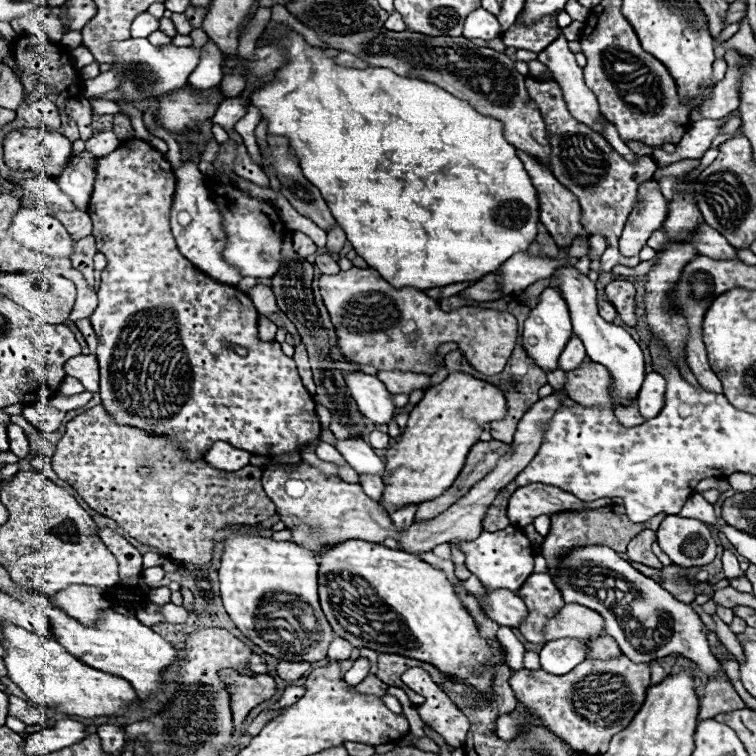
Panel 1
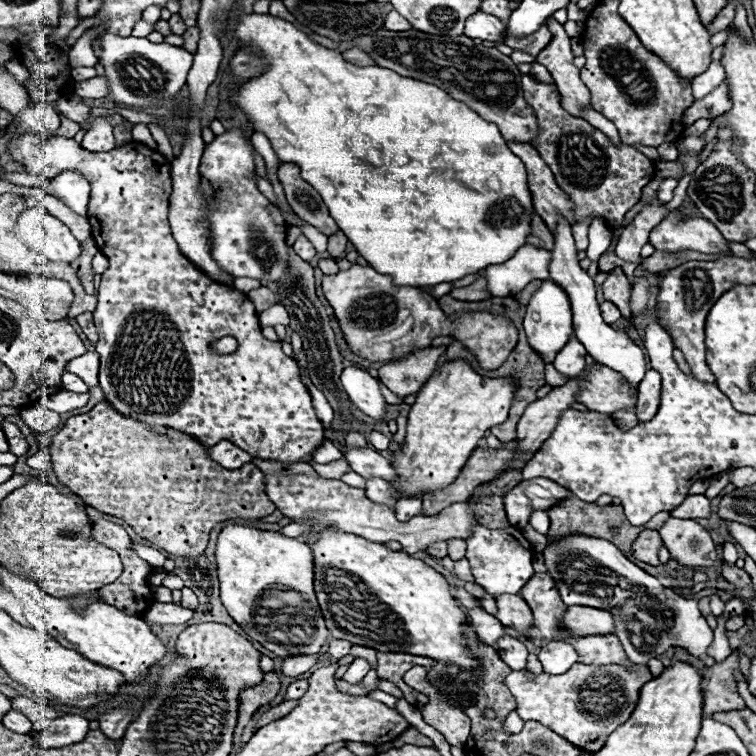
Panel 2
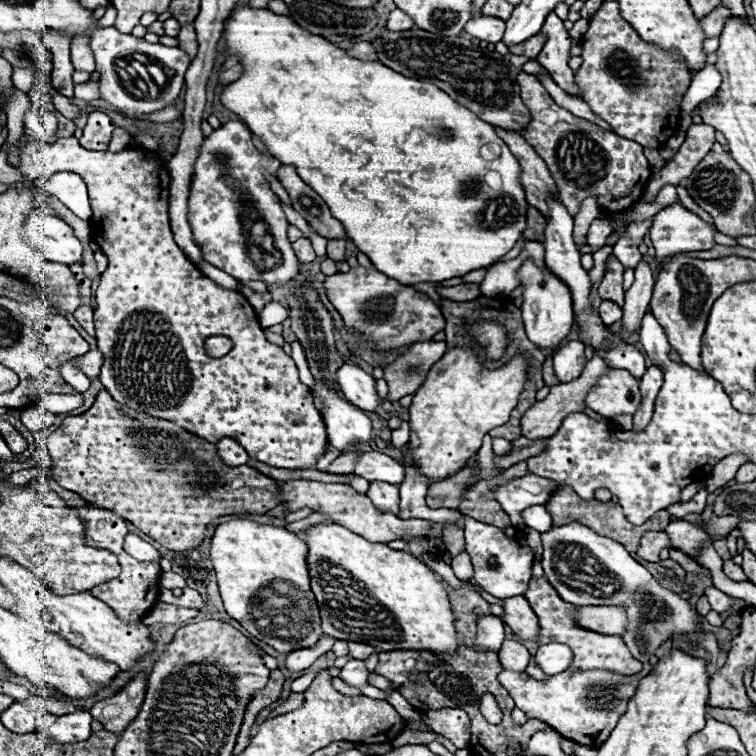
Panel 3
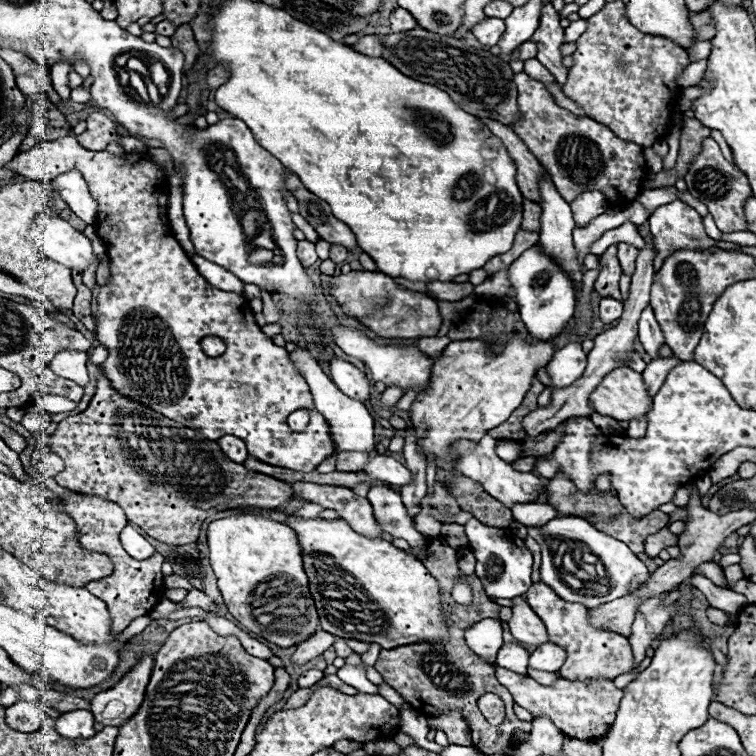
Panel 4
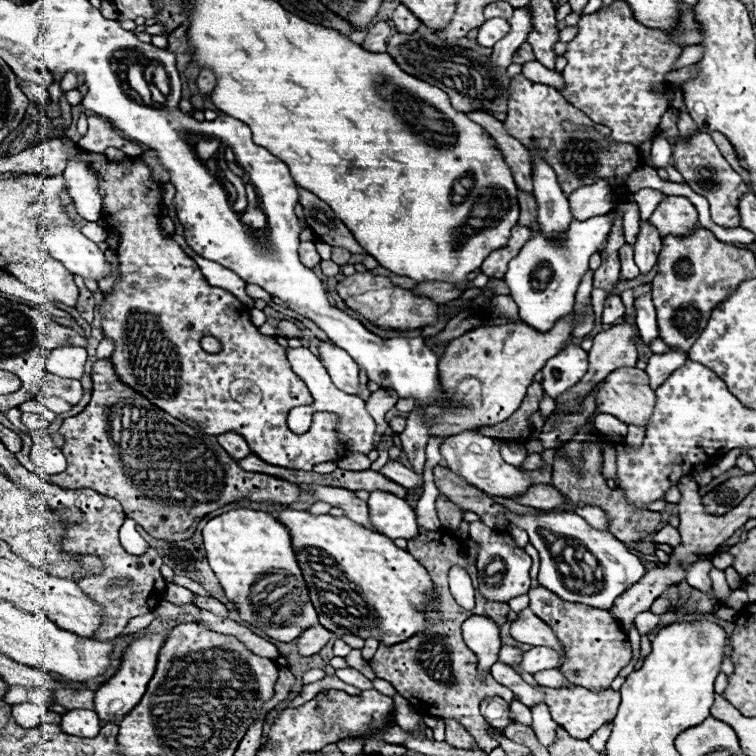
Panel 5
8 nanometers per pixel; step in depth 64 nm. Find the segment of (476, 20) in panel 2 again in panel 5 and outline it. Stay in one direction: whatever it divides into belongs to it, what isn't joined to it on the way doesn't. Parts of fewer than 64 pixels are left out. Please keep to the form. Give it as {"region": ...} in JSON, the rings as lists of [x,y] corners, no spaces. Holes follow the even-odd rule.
{"region":[[[490,18],[478,28],[478,42],[486,48],[492,48],[498,40],[508,34],[508,22],[504,18]]]}

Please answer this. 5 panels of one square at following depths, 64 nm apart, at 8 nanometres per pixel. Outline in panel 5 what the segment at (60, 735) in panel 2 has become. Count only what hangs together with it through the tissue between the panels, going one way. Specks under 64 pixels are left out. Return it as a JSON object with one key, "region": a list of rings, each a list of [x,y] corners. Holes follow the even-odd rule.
{"region":[[[70,710],[66,714],[62,714],[62,722],[60,728],[62,732],[70,734],[70,736],[80,736],[80,738],[92,738],[100,732],[100,720],[96,716],[94,710]]]}

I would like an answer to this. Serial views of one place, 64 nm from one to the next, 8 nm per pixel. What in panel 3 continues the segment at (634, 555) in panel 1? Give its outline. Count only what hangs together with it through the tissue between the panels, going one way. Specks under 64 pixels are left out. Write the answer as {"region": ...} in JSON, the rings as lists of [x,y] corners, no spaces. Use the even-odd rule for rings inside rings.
{"region":[[[648,532],[640,538],[636,554],[646,562],[658,562],[658,554],[662,548],[670,548],[668,536],[664,532]]]}

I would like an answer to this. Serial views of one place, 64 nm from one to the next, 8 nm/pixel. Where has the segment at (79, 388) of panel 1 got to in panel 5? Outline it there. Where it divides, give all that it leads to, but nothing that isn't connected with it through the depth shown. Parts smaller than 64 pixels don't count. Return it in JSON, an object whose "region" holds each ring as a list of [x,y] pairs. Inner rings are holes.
{"region":[[[60,346],[48,356],[48,370],[60,378],[82,380],[86,364],[86,348]]]}

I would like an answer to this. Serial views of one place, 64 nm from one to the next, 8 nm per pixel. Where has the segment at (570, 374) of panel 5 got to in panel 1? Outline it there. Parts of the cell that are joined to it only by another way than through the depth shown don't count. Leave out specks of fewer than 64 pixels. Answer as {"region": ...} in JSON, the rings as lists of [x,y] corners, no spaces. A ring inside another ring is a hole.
{"region":[[[572,334],[570,342],[566,344],[564,352],[560,354],[560,362],[558,362],[558,364],[560,364],[560,368],[562,368],[564,372],[570,372],[570,370],[578,368],[578,366],[584,362],[584,358],[586,358],[584,344],[582,344],[582,340],[580,340],[576,334]]]}

